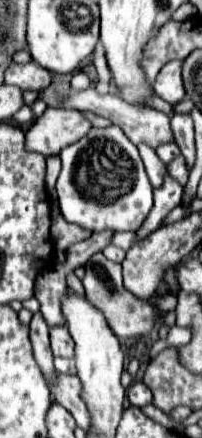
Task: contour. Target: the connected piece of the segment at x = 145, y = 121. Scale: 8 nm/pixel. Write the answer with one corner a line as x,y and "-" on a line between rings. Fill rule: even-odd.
87,88
87,90
75,92
75,94
67,96
67,98
63,98
63,106
65,108
75,108
75,110
81,110
81,112
93,112
97,116
109,118
113,124
117,124
133,140
133,144
145,142
151,148
157,148
163,142
173,142
173,134
171,134
171,128
169,128
169,116
167,114
163,114
159,110
153,110
153,108
147,108
147,106
127,104
117,94
105,94
105,96
101,96
95,88

